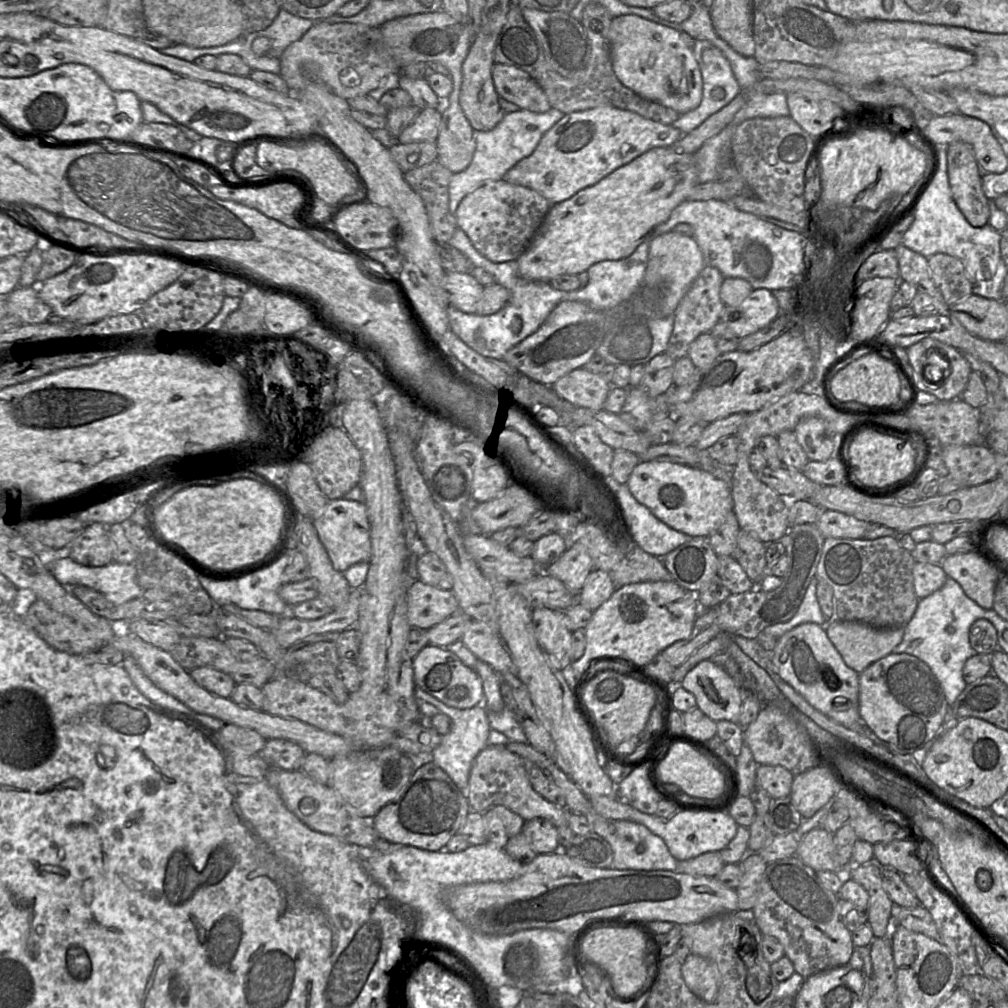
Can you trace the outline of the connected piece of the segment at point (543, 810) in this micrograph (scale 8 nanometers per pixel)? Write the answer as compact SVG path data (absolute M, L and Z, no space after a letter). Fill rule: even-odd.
M488 745L474 759L470 770L467 799L470 811L483 813L502 805L518 814L525 821L544 818L554 826L568 824L569 811L543 798L532 787L523 759L506 749L506 745Z

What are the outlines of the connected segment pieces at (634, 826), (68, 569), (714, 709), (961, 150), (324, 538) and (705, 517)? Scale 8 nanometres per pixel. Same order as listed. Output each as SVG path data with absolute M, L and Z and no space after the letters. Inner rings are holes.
M598 819L593 824L593 830L612 847L614 857L611 869L678 871L678 860L671 855L665 842L644 825L627 820Z
M66 557L49 567L52 575L66 587L83 585L102 593L114 604L122 604L141 595L135 564L111 562L105 566L85 566Z
M713 660L698 663L679 685L694 695L697 707L713 721L739 723L744 691Z
M954 142L946 147L947 173L953 200L973 227L988 225L990 209L988 199L982 190L982 177L988 174L979 167L971 145L964 142Z
M329 500L313 526L323 544L334 569L345 572L353 565L369 562L371 557L370 523L364 503L347 500Z
M640 461L626 485L633 497L654 516L669 527L691 537L709 537L734 508L731 485L695 466L674 462Z

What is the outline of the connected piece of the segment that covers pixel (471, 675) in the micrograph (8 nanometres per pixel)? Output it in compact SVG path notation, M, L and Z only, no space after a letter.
M428 645L413 659L414 681L417 687L445 705L468 709L483 704L482 680L474 669L469 668L446 648Z

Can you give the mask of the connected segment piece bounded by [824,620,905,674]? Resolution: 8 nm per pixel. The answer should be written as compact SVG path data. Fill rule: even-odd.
M834 620L824 627L846 665L859 674L892 653L905 631L905 627L878 629L862 622L842 620Z

